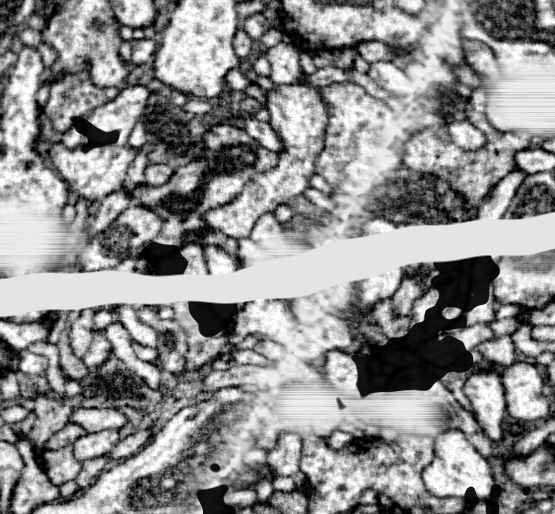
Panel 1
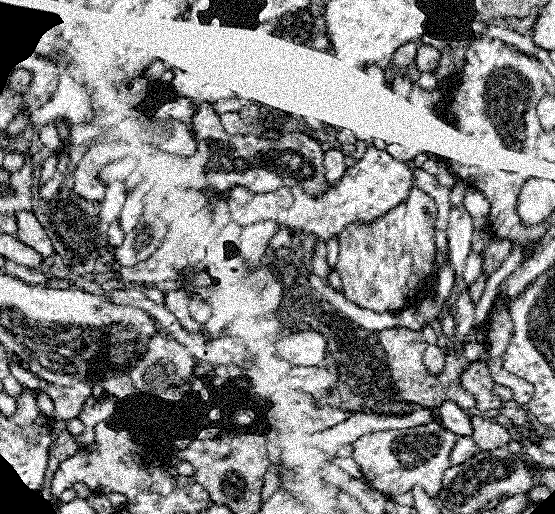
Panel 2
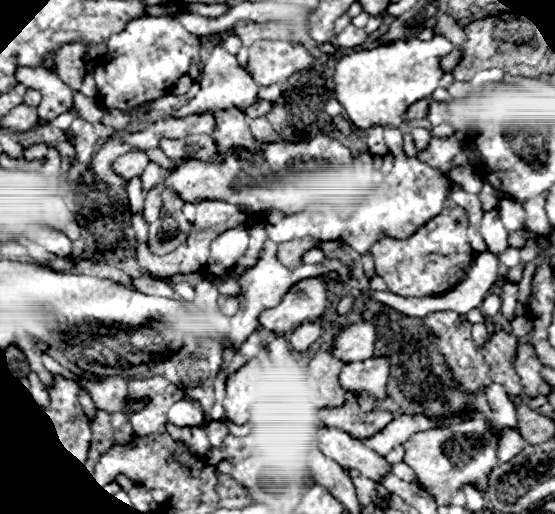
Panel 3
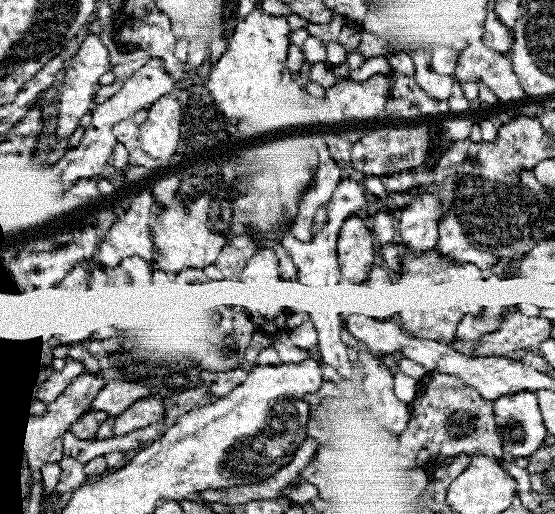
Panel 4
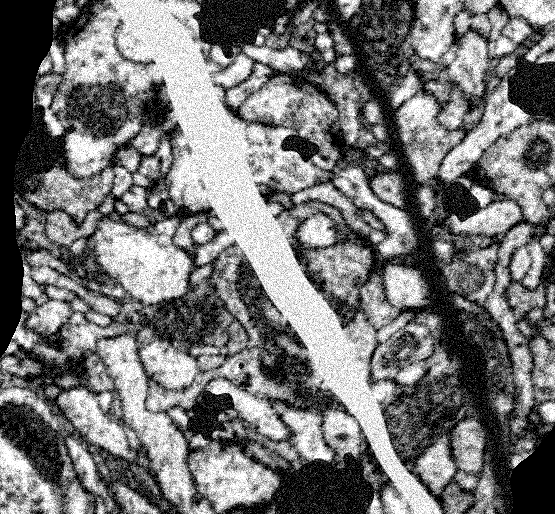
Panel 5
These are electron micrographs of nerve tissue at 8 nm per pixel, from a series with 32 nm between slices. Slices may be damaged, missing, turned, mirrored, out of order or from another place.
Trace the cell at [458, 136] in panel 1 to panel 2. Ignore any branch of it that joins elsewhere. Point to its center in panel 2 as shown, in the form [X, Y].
[434, 358]

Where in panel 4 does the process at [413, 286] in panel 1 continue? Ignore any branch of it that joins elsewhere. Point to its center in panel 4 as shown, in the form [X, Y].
[453, 245]

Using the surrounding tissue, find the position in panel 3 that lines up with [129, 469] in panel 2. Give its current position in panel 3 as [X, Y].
[168, 464]

